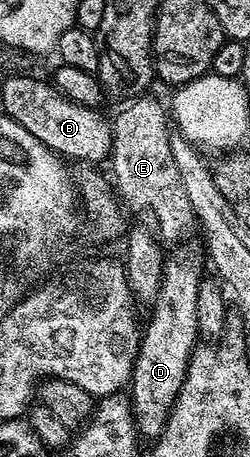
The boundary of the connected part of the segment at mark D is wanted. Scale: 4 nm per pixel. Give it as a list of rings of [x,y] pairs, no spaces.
[[[181,244],[168,251],[165,265],[161,268],[161,287],[152,303],[153,316],[149,323],[144,323],[141,346],[137,350],[137,359],[133,365],[131,379],[131,401],[133,416],[142,439],[156,440],[165,431],[165,425],[173,406],[177,403],[179,392],[183,388],[183,380],[187,376],[189,361],[193,350],[199,345],[199,333],[196,322],[196,305],[198,303],[199,284],[203,279],[201,269],[207,266],[207,258],[202,247]]]

